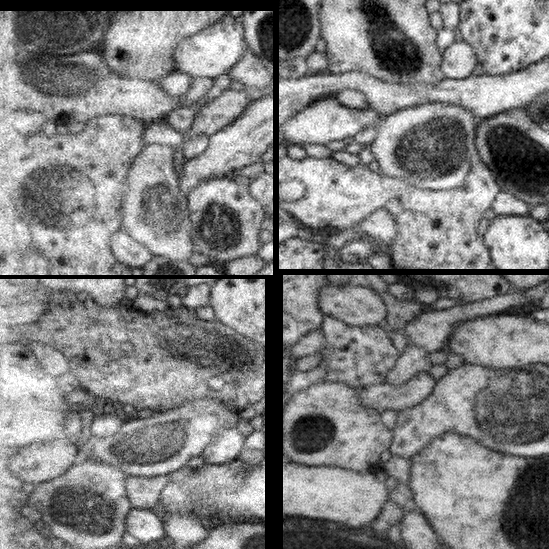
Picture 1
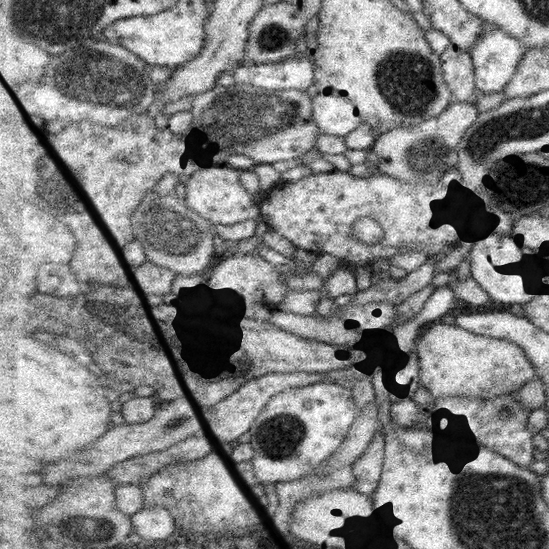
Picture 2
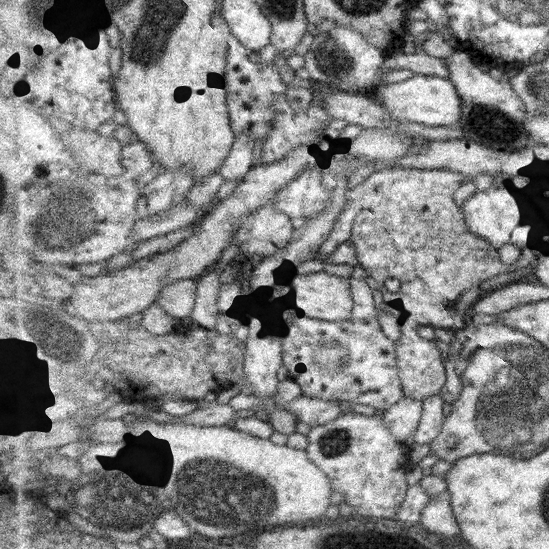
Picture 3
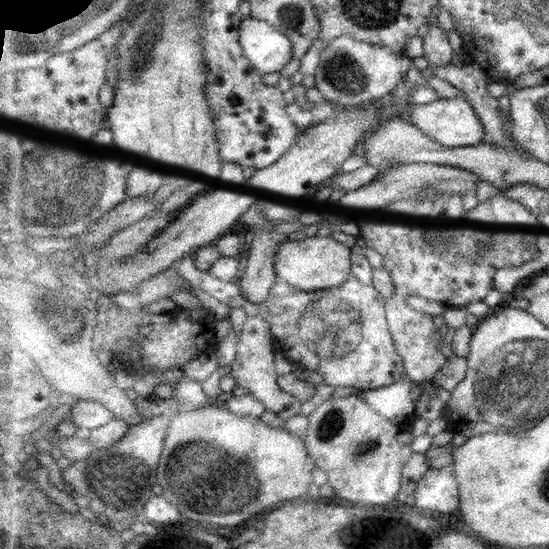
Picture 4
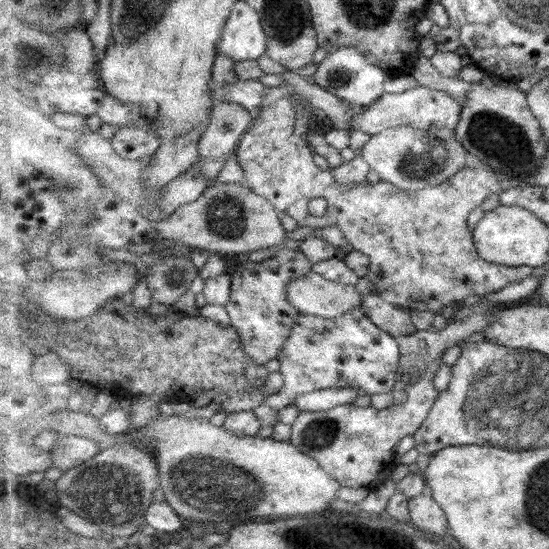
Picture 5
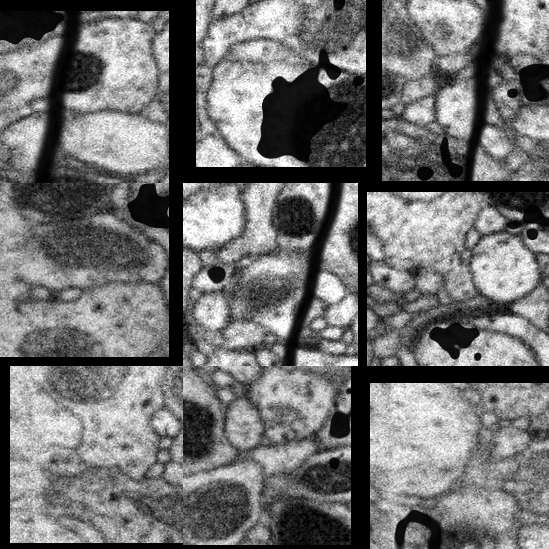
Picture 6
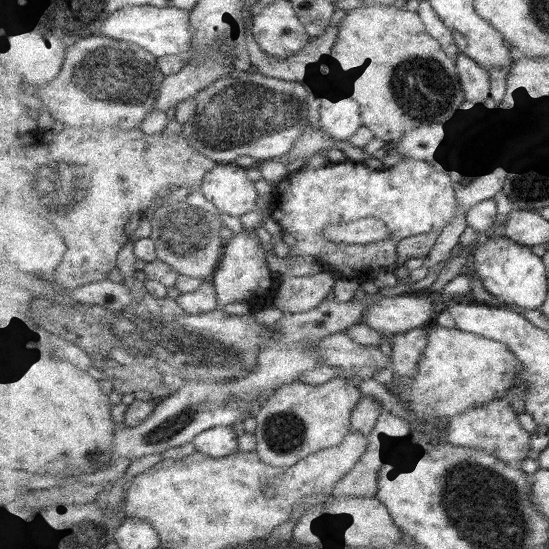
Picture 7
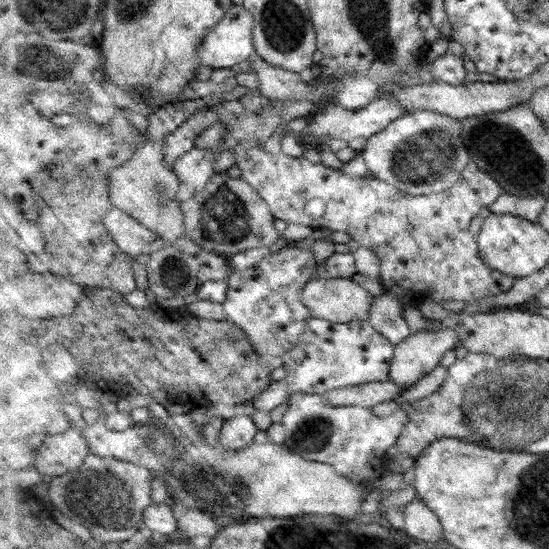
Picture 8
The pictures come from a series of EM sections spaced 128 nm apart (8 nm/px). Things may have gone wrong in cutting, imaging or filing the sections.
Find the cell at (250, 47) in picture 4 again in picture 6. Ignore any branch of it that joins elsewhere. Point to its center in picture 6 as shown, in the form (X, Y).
(205, 222)

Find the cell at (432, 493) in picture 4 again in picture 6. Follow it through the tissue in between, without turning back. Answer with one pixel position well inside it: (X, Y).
(213, 159)

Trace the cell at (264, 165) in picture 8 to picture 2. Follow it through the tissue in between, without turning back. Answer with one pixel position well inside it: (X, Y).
(317, 214)

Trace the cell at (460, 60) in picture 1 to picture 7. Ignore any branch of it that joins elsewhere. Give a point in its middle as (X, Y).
(477, 80)

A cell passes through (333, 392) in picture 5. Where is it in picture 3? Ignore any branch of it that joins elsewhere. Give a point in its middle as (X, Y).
(315, 412)

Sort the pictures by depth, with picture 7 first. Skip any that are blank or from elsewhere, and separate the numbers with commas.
7, 2, 6, 1, 8, 5, 3, 4

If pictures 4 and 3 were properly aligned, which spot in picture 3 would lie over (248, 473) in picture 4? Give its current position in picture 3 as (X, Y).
(256, 486)

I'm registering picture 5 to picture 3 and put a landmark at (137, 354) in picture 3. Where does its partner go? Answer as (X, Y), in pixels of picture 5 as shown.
(128, 345)

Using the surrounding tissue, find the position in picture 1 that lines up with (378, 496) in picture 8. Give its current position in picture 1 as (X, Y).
(386, 496)

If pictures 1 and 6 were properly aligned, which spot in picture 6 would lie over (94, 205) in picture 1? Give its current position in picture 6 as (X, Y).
(121, 373)

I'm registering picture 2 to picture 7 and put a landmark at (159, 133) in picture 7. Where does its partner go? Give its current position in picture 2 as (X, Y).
(148, 140)

